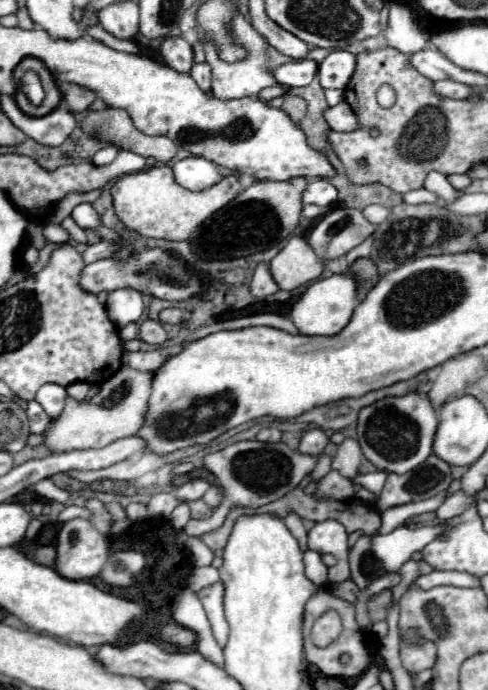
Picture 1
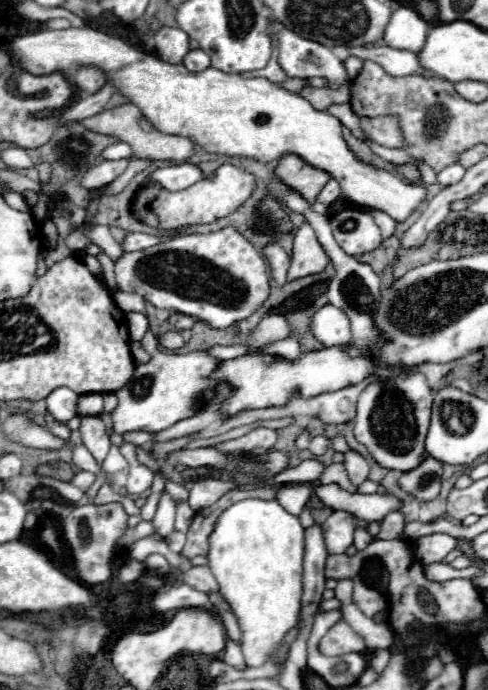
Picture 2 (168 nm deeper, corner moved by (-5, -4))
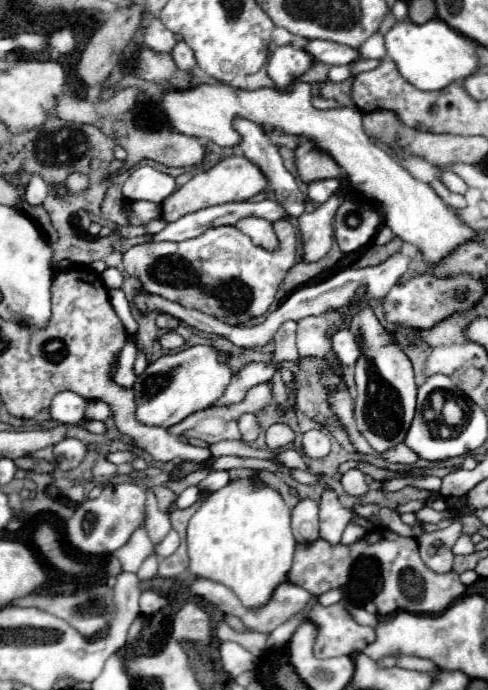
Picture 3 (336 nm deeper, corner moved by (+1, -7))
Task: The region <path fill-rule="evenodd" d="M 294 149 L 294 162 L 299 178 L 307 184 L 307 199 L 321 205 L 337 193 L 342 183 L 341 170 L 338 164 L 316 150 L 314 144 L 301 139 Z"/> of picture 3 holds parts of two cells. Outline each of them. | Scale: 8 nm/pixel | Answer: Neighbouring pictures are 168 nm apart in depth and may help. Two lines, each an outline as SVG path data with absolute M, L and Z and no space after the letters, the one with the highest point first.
M301 139L299 143L294 149L294 162L299 178L304 184L341 178L340 167L330 156L316 150L314 144L307 139Z
M332 178L308 185L307 199L318 205L325 204L333 194L339 191L342 181L342 178Z

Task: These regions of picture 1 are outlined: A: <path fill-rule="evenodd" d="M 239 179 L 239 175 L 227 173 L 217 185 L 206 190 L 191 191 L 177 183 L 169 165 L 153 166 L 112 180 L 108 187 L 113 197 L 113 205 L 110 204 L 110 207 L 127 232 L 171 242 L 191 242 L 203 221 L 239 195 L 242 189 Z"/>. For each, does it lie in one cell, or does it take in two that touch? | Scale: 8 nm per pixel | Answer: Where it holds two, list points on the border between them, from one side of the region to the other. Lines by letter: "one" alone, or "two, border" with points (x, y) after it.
A: one

